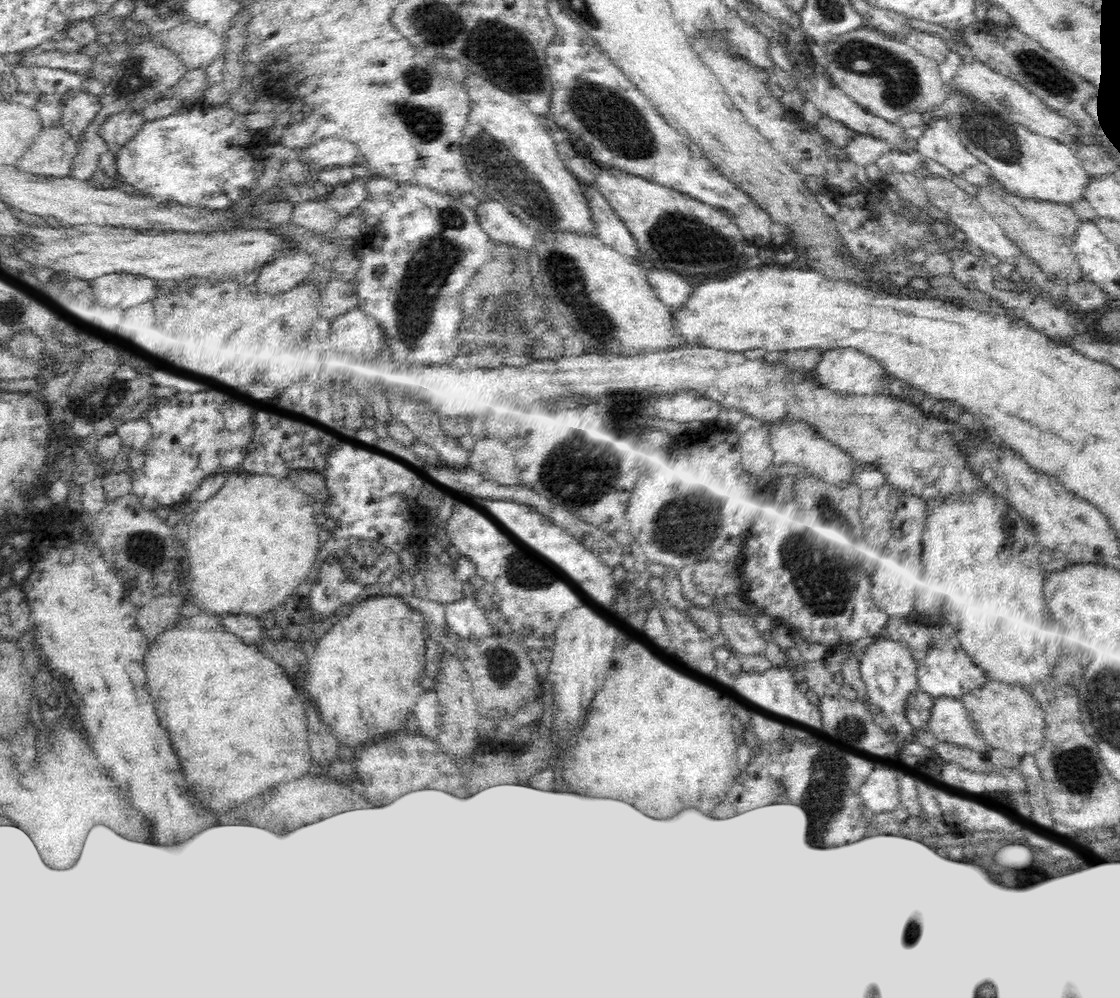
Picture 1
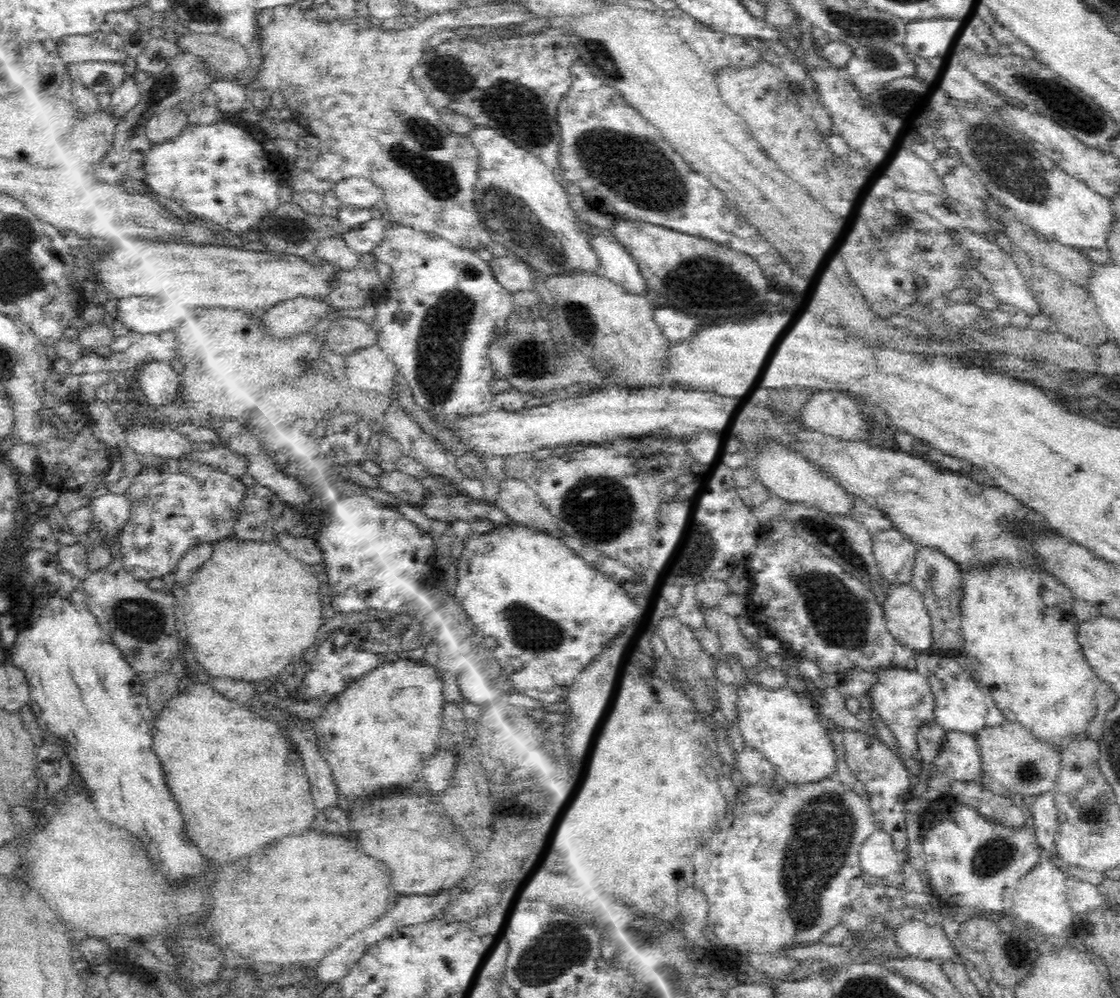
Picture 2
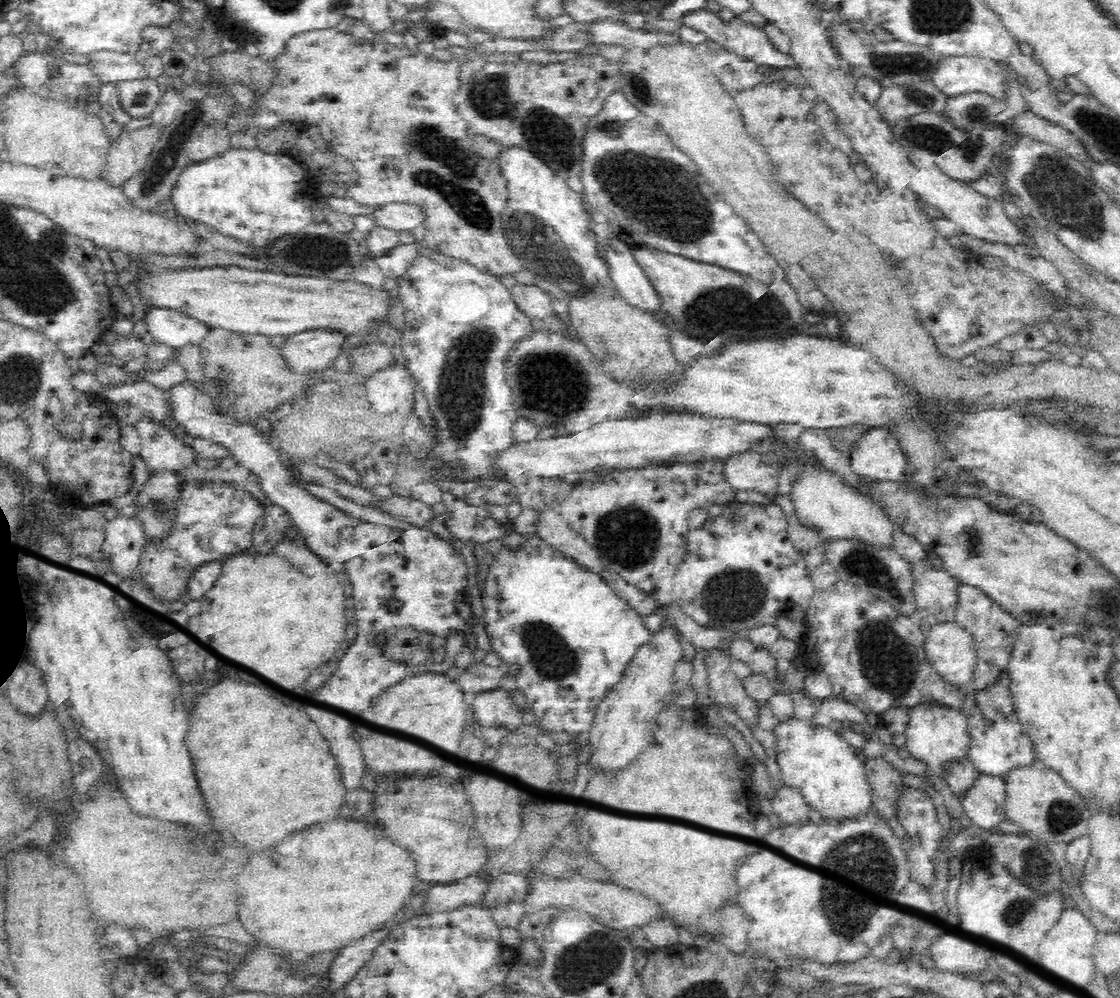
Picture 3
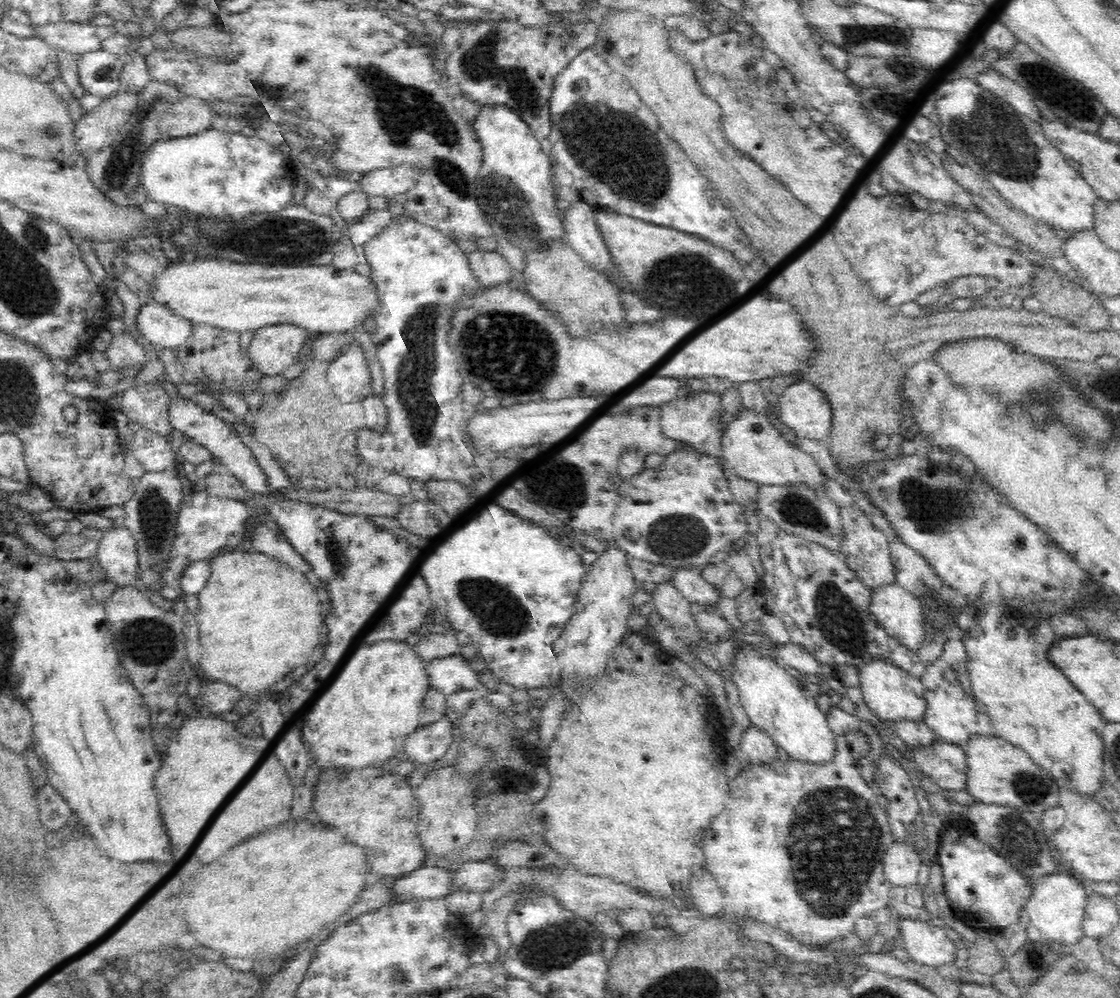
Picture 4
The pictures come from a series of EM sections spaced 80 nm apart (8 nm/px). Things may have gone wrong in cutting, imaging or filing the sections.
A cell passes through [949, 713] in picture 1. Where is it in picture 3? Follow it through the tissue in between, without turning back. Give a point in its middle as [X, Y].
[986, 804]

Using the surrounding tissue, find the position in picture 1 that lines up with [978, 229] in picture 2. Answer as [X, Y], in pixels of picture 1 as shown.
[956, 187]

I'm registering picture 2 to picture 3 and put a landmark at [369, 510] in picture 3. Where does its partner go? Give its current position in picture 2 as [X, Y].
[343, 485]

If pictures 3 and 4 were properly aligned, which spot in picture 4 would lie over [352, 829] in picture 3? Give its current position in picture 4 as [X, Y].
[299, 833]

